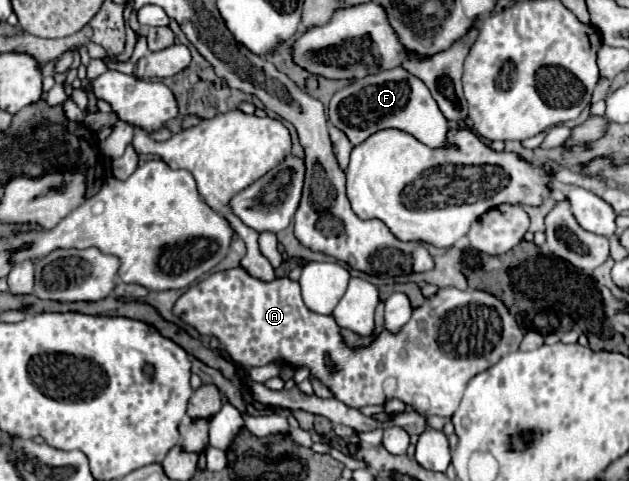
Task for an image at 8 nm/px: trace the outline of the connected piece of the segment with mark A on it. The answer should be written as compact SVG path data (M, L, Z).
M242 268L214 272L202 282L190 286L176 300L172 312L182 322L196 328L200 334L218 338L228 356L242 368L266 366L270 362L280 362L292 366L294 370L308 368L310 376L326 384L332 394L346 406L362 408L368 404L384 404L398 398L404 404L410 404L420 414L438 414L444 418L450 418L450 414L454 414L454 410L458 408L466 382L474 374L494 366L494 362L498 362L498 358L502 358L504 354L520 350L519 346L524 338L524 329L500 298L484 290L442 288L434 296L426 298L424 306L412 310L412 318L402 326L400 332L390 332L384 328L380 334L372 336L372 342L368 346L348 346L332 314L316 314L306 308L300 294L300 284L296 280L274 278L272 282L264 282L250 276Z

